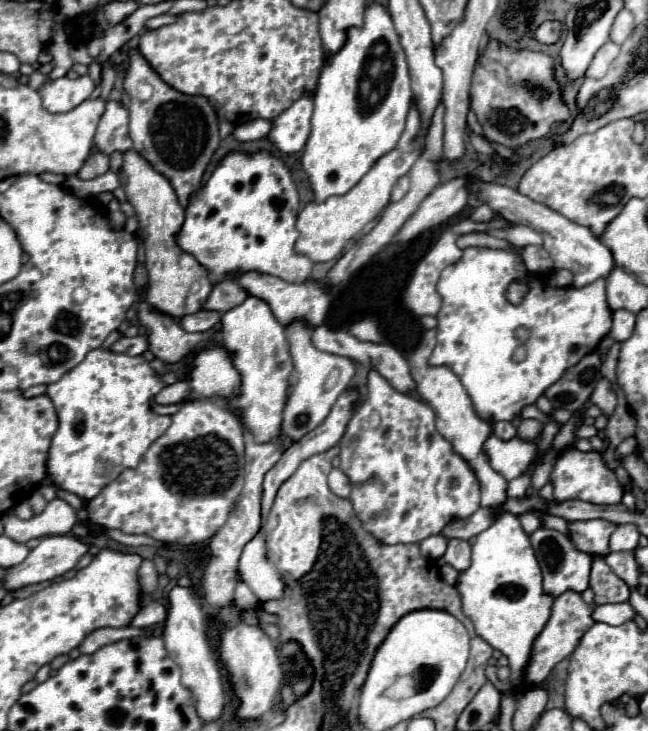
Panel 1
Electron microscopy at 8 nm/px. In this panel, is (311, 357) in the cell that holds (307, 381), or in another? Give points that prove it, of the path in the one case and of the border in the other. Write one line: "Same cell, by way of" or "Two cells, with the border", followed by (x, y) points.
Same cell, by way of (313, 371)

